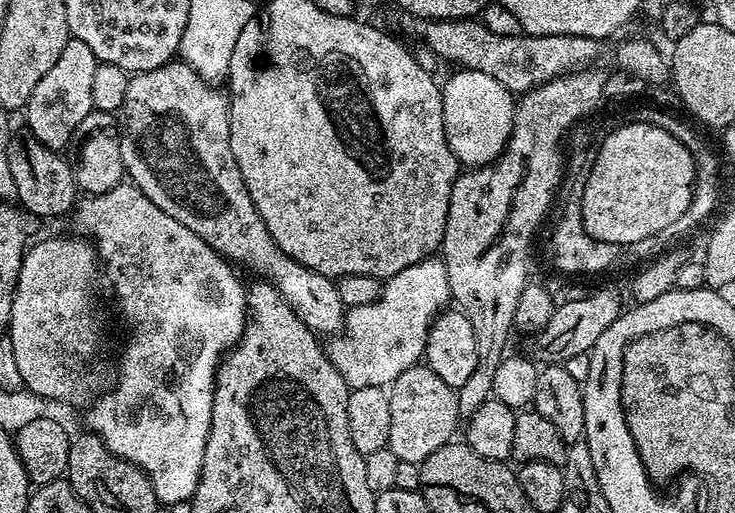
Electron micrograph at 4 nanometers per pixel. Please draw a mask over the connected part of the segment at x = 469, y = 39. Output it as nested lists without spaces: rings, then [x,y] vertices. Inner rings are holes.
[[[413,19],[412,32],[433,52],[461,69],[481,71],[496,78],[513,94],[523,94],[567,72],[581,72],[597,62],[598,41],[585,36],[530,36],[492,32],[479,19]]]

